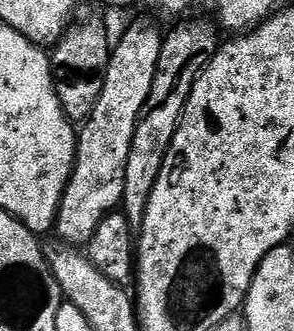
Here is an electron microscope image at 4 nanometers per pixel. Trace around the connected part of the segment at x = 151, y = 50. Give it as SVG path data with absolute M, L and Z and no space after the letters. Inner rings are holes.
M137 20L122 34L121 41L112 45L99 102L95 102L95 110L91 110L77 132L77 161L57 211L55 232L67 244L88 245L95 226L121 204L127 154L131 154L135 126L139 126L147 94L151 94L155 82L162 39L163 31L155 21Z

